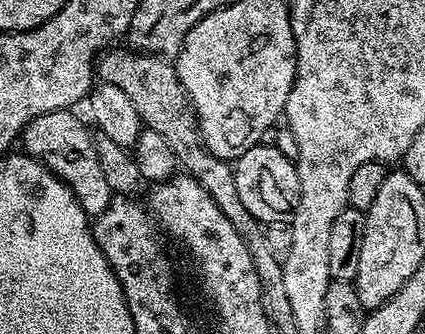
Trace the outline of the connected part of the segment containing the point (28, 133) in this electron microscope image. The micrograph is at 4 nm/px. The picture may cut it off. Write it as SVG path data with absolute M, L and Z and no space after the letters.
M72 110L52 111L43 113L32 119L25 126L19 140L24 154L37 159L55 177L59 177L75 193L79 205L86 215L96 217L107 209L109 200L113 198L114 191L107 185L107 177L103 177L103 165L99 165L99 153L95 135L92 130L81 124L81 119Z

